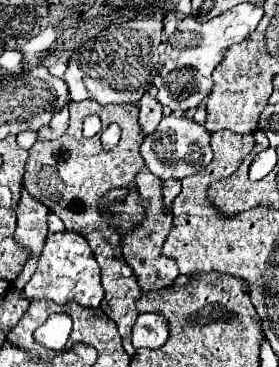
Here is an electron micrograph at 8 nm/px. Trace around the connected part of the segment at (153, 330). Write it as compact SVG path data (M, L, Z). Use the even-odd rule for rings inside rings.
M140 314L132 330L132 346L160 348L168 340L168 322L162 314Z

